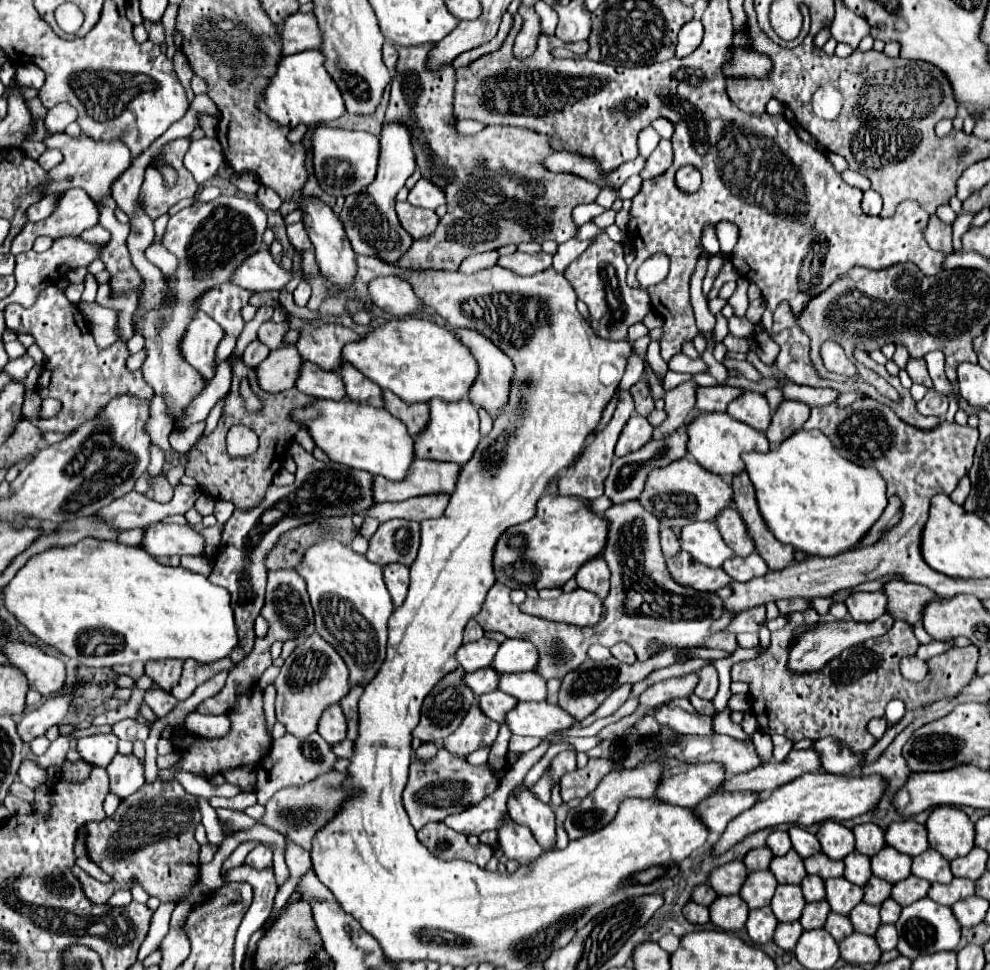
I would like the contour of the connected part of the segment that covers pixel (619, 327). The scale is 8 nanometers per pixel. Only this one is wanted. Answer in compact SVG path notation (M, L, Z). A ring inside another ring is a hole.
M605 232L595 236L595 242L565 268L565 278L571 282L573 290L577 292L579 300L587 304L591 312L591 326L599 332L599 326L605 324L605 338L609 340L627 340L627 328L637 324L651 312L649 296L645 288L629 288L625 282L627 264L623 260L623 246L613 242ZM611 288L611 304L607 302L607 290Z

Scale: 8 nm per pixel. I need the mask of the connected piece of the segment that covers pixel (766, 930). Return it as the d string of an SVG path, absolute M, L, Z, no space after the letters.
M769 906L763 908L755 908L749 910L749 918L747 918L747 934L755 944L765 944L769 940L773 940L773 932L777 926L777 918L773 916Z

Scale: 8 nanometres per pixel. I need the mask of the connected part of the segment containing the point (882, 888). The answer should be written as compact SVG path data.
M875 876L869 878L869 882L865 884L863 890L865 890L863 902L867 902L867 904L877 904L879 906L883 900L887 900L891 896L891 884L881 880L881 878L875 878Z

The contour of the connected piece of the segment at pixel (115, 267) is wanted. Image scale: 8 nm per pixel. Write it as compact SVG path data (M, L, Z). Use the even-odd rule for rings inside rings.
M103 196L99 200L99 212L101 212L101 224L105 230L111 232L111 242L101 248L99 258L103 260L105 268L113 274L111 286L115 294L123 294L131 288L139 288L139 272L135 270L129 250L127 250L127 236L129 236L129 226L121 224L113 210L117 208L115 200L111 196Z

